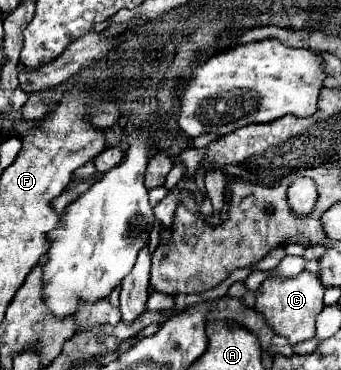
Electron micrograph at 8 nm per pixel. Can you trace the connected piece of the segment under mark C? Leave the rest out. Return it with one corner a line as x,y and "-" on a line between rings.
300,272
292,278
266,278
256,294
254,310
258,310
266,324
280,336
288,338
290,344
310,340
316,334
316,316
324,308
324,286
312,272

